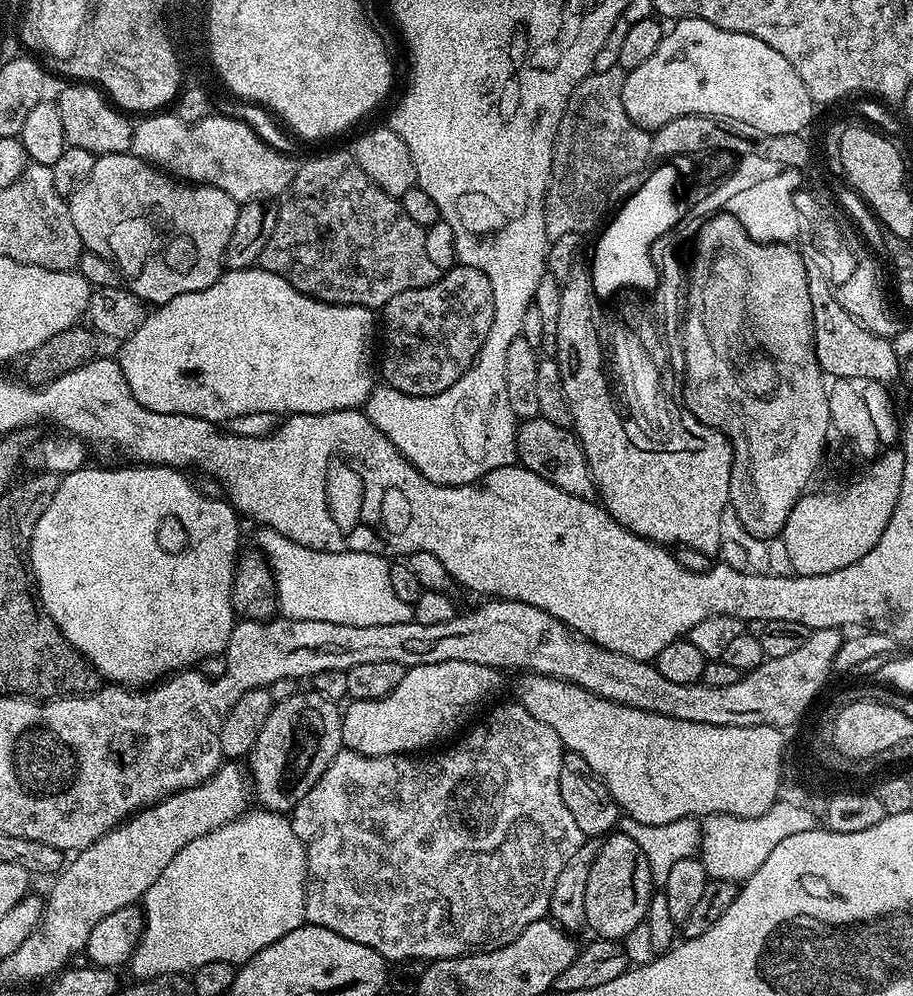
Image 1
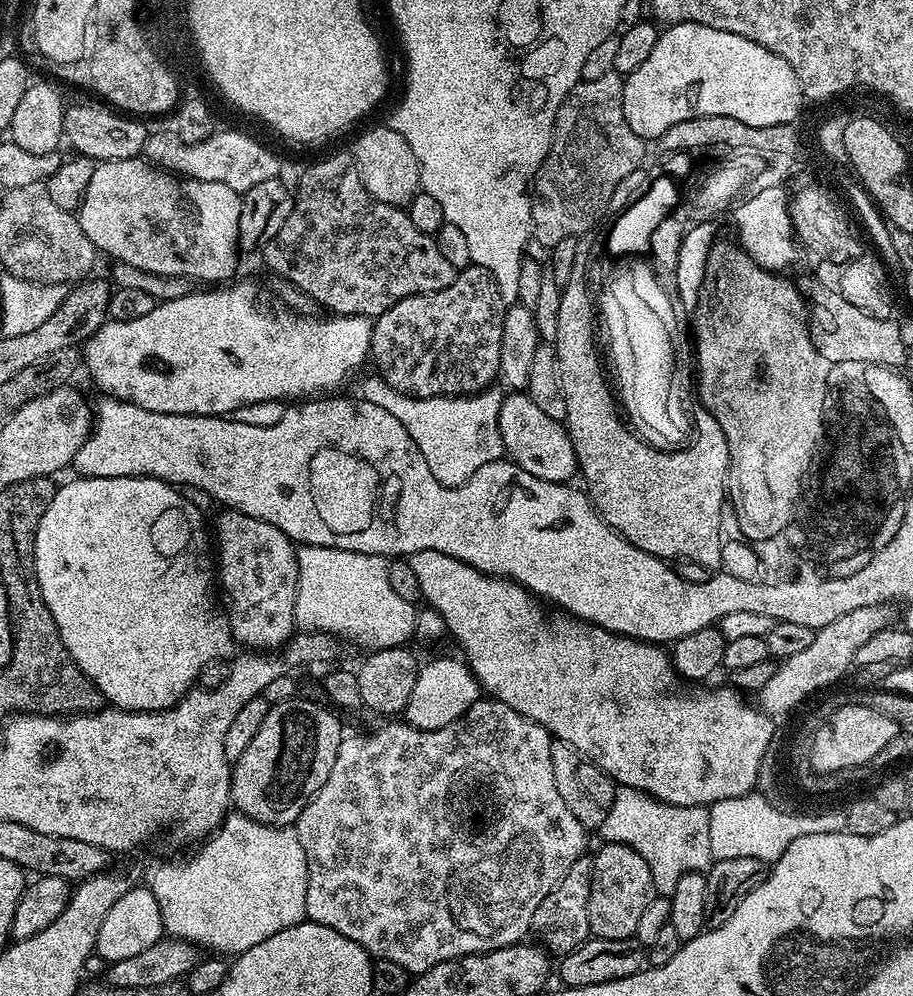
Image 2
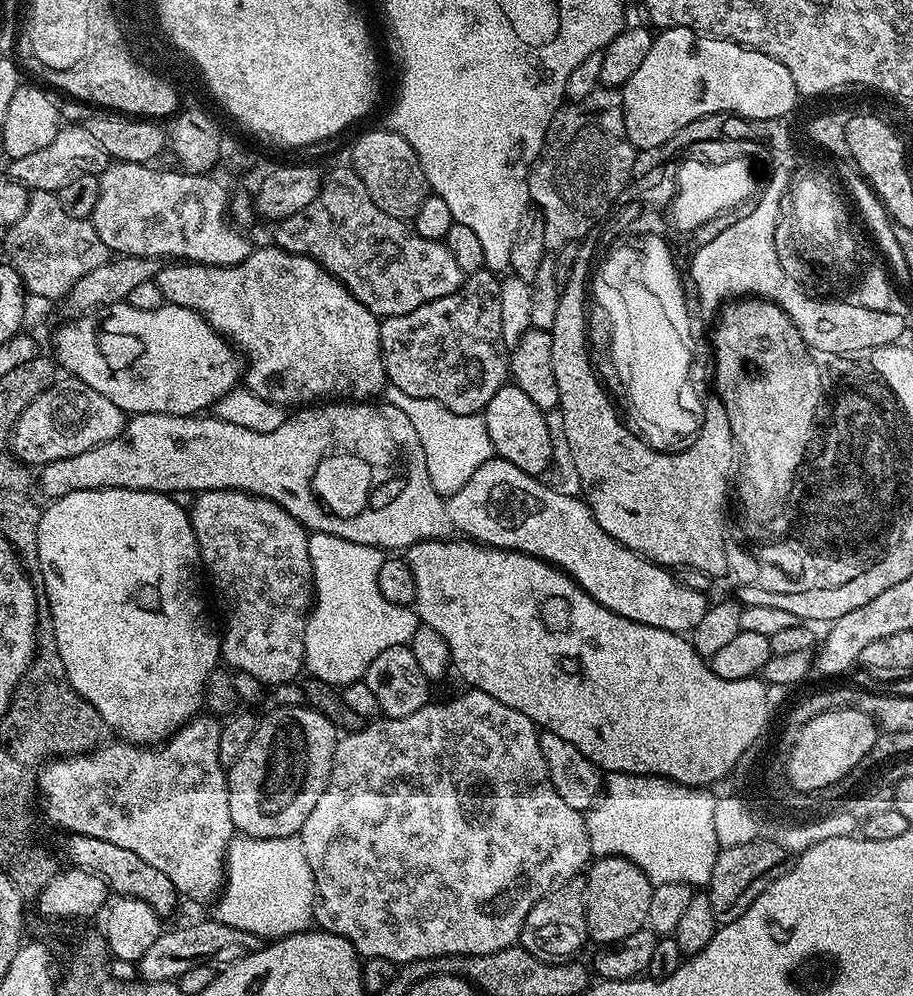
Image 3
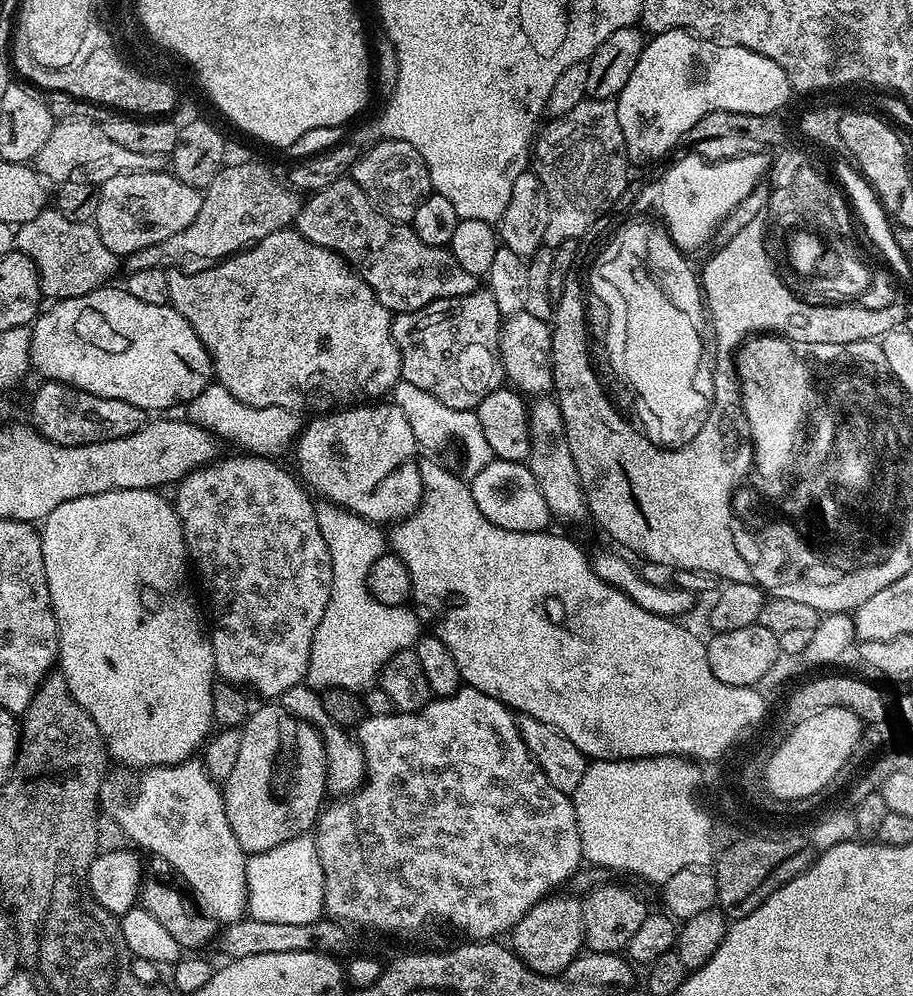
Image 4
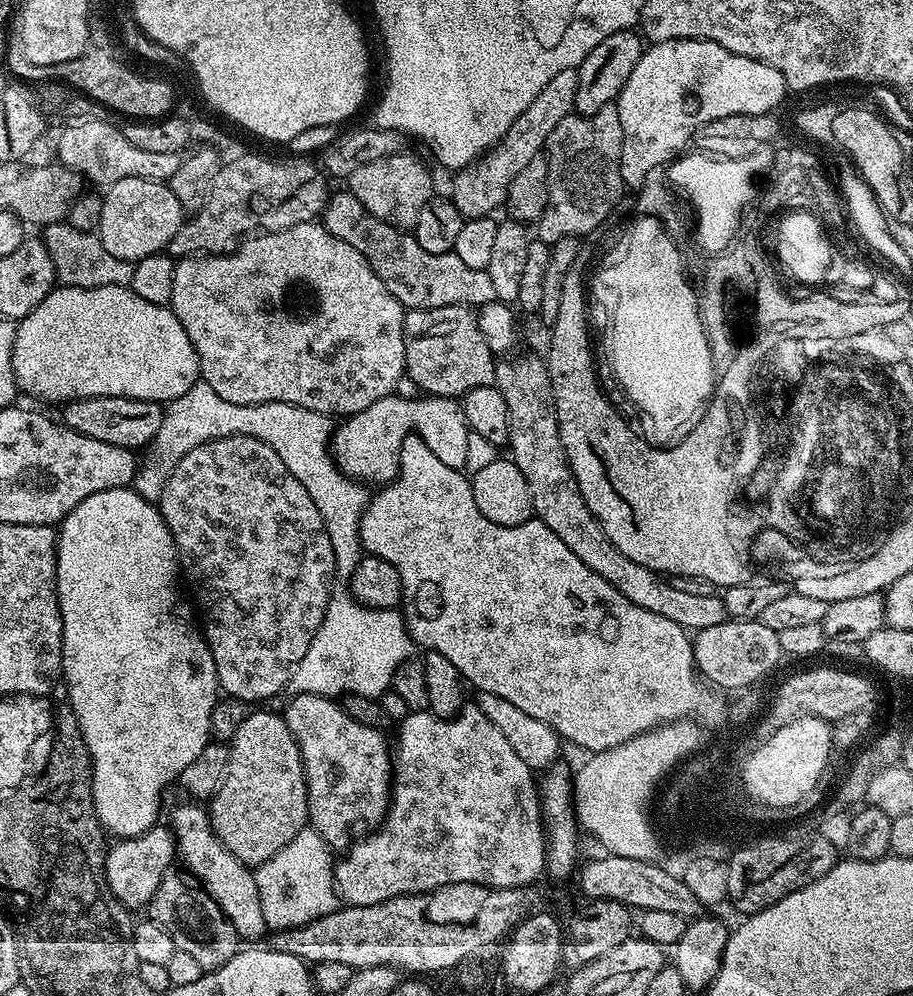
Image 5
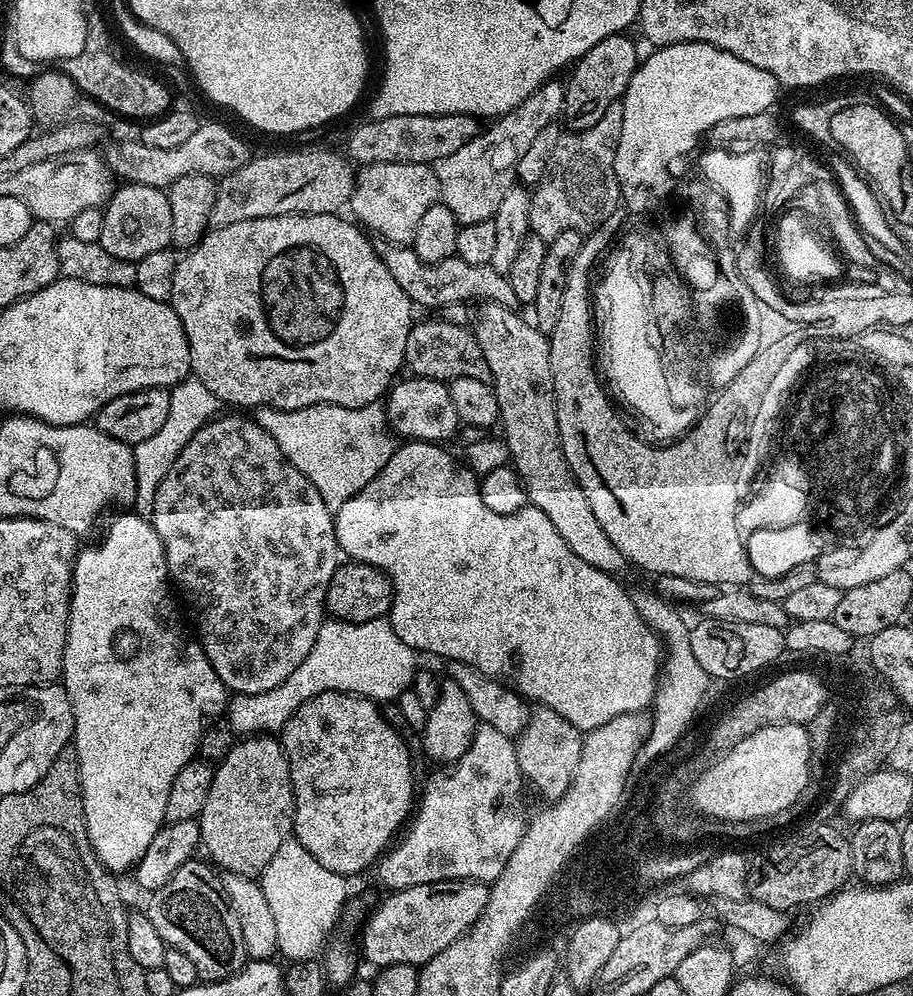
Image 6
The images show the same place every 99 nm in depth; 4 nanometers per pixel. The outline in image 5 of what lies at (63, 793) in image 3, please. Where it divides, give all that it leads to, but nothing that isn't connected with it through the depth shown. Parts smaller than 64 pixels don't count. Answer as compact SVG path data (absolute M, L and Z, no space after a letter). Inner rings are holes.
M196 802L184 803L188 804L180 804L173 810L170 821L170 827L176 837L179 859L184 859L183 867L192 873L200 887L210 894L210 898L218 902L222 914L226 914L241 941L263 941L269 926L262 914L255 871L238 858L234 858L234 854L226 850L226 846L222 846L218 834L214 834L212 829L212 818L207 807Z

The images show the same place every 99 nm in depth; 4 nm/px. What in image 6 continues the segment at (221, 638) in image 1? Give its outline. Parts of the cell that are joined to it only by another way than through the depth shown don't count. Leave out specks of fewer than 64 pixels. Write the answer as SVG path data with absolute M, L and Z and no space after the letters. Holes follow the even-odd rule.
M128 510L125 516L116 516L108 524L104 537L89 548L81 547L76 557L76 565L72 571L72 605L69 607L68 637L65 638L64 666L62 683L72 699L74 710L74 755L80 767L80 789L82 790L82 806L86 818L86 830L96 851L96 857L104 863L104 867L113 874L121 874L135 869L136 863L146 854L146 846L154 842L154 834L164 827L166 821L166 797L170 794L170 786L174 778L197 755L200 739L210 721L225 711L230 703L230 693L224 687L222 678L210 666L210 658L202 650L199 639L184 633L180 625L180 616L176 613L176 604L172 601L173 589L170 587L168 563L162 550L162 542L152 529L151 523L143 515Z

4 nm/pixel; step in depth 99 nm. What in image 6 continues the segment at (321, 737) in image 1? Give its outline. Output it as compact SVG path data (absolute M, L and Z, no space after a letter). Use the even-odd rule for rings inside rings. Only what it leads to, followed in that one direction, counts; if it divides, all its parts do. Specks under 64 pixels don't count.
M248 734L237 739L230 754L215 765L210 795L198 817L200 842L203 851L208 851L207 859L217 869L225 868L225 873L259 877L278 846L293 835L293 818L290 766L279 739L272 734Z

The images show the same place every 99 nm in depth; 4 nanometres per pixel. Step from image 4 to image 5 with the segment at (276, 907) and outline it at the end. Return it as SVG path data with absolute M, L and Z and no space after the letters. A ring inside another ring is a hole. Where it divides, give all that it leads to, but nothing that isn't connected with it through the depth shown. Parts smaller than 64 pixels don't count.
M310 826L294 834L274 858L259 865L255 869L258 898L269 929L297 928L333 912L338 907L333 867L334 856L328 844Z

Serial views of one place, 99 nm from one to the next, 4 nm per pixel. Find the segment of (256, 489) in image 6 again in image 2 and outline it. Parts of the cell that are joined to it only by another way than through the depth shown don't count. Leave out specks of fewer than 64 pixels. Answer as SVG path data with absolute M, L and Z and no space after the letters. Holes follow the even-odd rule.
M224 510L221 513L216 520L216 528L214 524L214 548L218 553L218 588L222 593L223 603L226 605L232 639L244 650L283 649L297 631L294 618L294 602L298 592L297 545L289 536L282 534L278 526L270 522L250 518L235 510Z

